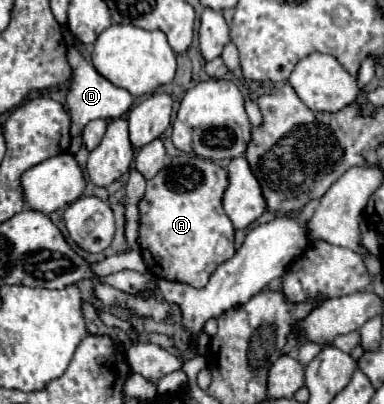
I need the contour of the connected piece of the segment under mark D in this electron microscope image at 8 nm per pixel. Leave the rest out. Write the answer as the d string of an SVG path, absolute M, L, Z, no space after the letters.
M74 47L68 49L68 61L72 67L72 81L70 81L70 93L68 93L68 109L70 109L70 117L72 117L72 135L76 135L78 131L82 131L82 127L92 121L92 119L116 119L122 117L134 103L134 97L126 91L120 89L116 85L112 85L108 79L104 79L94 65L90 65L80 51L76 51Z

